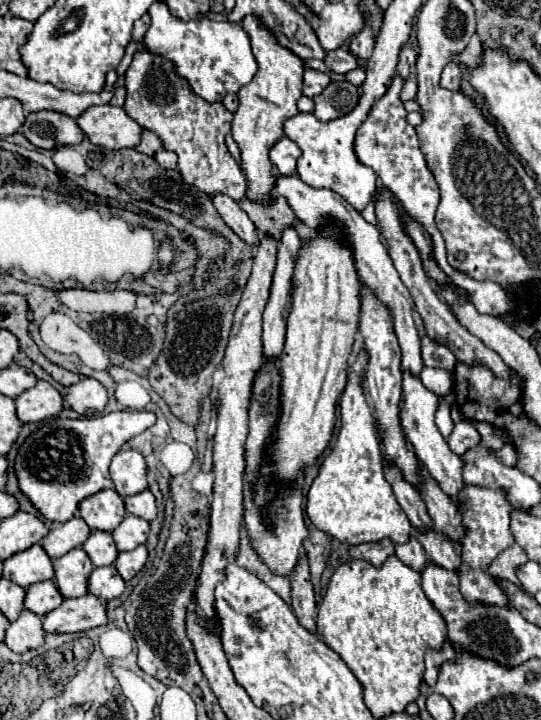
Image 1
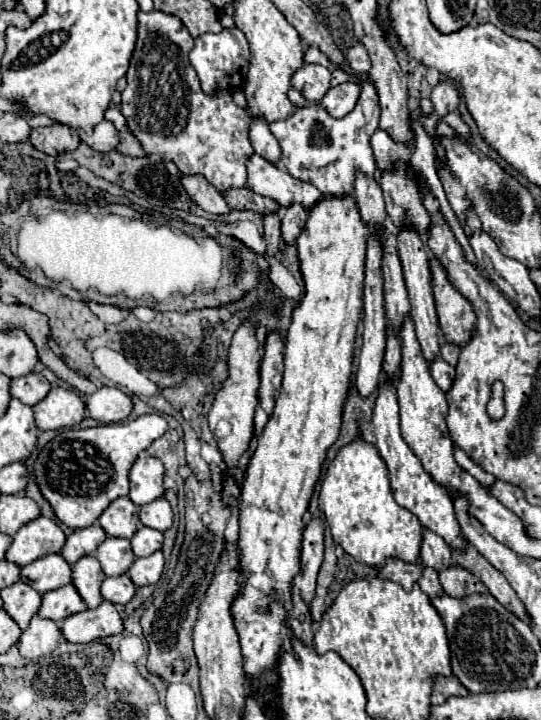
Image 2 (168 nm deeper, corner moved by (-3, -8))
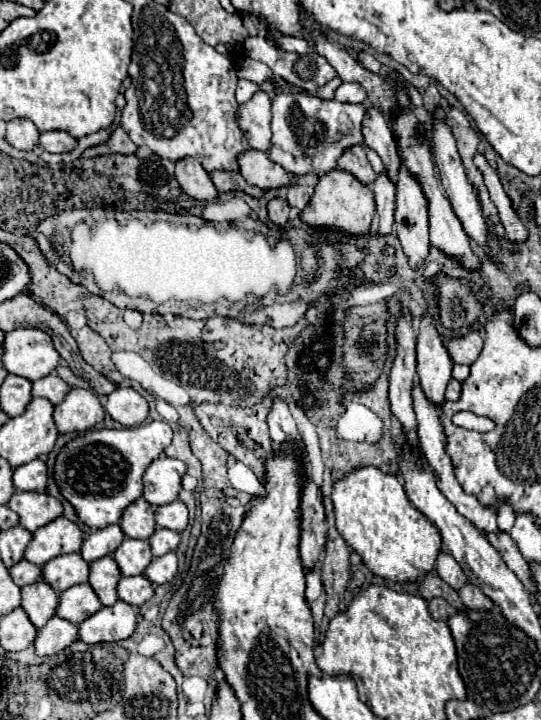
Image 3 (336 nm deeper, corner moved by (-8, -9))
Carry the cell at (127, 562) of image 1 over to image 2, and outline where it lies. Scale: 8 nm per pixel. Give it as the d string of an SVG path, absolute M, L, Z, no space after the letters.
M155 552L147 558L137 558L127 574L135 586L149 586L161 578L163 566L165 566L163 552Z

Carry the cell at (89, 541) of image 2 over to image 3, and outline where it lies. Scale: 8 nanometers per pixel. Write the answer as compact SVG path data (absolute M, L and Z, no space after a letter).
M108 525L104 529L96 529L92 531L82 547L80 547L80 555L84 561L92 563L100 557L112 555L112 551L116 551L116 547L124 541L124 533L120 533L120 525Z

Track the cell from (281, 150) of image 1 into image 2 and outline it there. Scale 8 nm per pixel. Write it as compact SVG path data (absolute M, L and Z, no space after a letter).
M253 116L251 124L249 124L249 142L253 146L253 150L263 156L265 160L279 164L281 158L281 150L279 144L275 140L275 136L269 132L267 128L267 120L263 116Z

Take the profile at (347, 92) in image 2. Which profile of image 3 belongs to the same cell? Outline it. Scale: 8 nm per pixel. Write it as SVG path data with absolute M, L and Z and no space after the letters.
M342 83L336 89L334 99L340 101L340 103L364 103L366 101L366 91L358 83Z

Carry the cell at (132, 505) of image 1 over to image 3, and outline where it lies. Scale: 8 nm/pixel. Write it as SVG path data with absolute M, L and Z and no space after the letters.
M172 501L168 505L162 505L156 509L156 525L170 529L170 531L182 531L188 525L188 509L182 501Z

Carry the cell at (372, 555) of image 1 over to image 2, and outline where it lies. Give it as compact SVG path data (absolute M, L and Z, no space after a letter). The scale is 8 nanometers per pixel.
M389 558L387 564L379 570L379 574L387 580L401 584L405 590L411 590L413 584L417 584L417 580L421 578L423 566L421 564L407 564L399 558Z

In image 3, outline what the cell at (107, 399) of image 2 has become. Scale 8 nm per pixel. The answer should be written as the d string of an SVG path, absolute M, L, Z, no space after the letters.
M118 387L106 397L106 413L124 427L140 425L148 415L146 399L132 387Z

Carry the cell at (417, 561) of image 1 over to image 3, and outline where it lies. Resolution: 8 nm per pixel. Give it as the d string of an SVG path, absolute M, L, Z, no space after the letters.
M434 597L430 603L428 603L428 609L430 609L430 615L434 617L434 619L448 619L448 615L452 615L452 611L454 611L454 607L452 605L448 605L444 599L440 599L440 597Z

